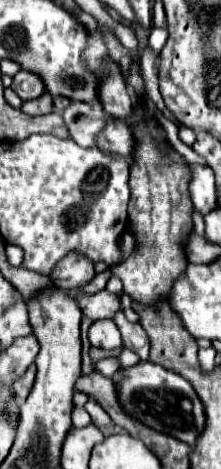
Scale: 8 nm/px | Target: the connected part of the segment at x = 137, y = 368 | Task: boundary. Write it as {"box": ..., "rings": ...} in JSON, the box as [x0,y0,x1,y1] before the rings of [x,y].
{"box":[119,361,205,445],"rings":[[[143,361],[127,369],[127,379],[121,379],[119,383],[119,401],[125,405],[127,413],[143,421],[155,431],[167,433],[187,445],[195,445],[199,435],[205,429],[205,407],[191,387],[191,383],[181,377],[175,371],[169,371],[161,365]]]}

